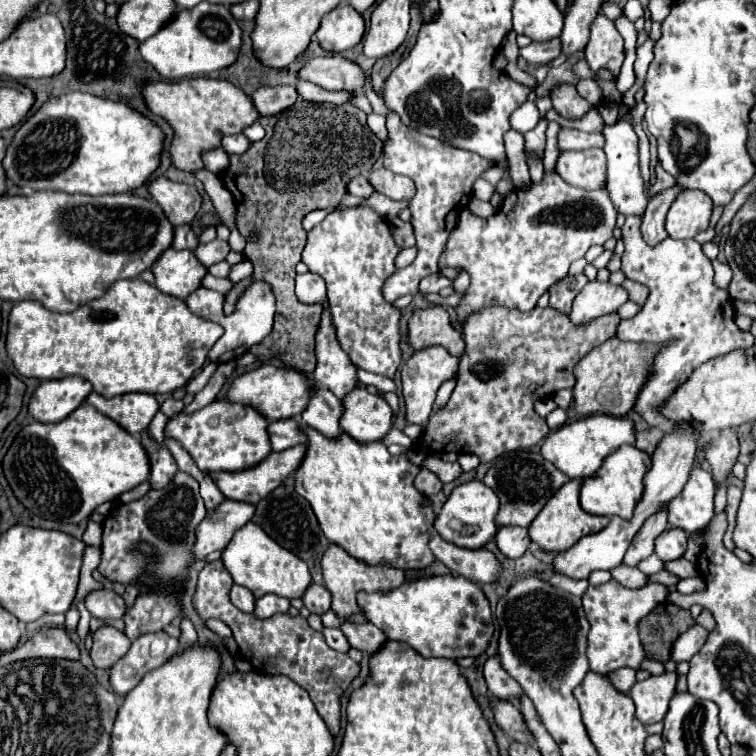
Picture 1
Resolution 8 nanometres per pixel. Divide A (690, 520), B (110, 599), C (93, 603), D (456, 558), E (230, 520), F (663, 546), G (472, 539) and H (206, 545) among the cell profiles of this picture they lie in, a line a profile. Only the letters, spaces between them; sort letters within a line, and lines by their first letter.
A
B C
D
E H
F
G

